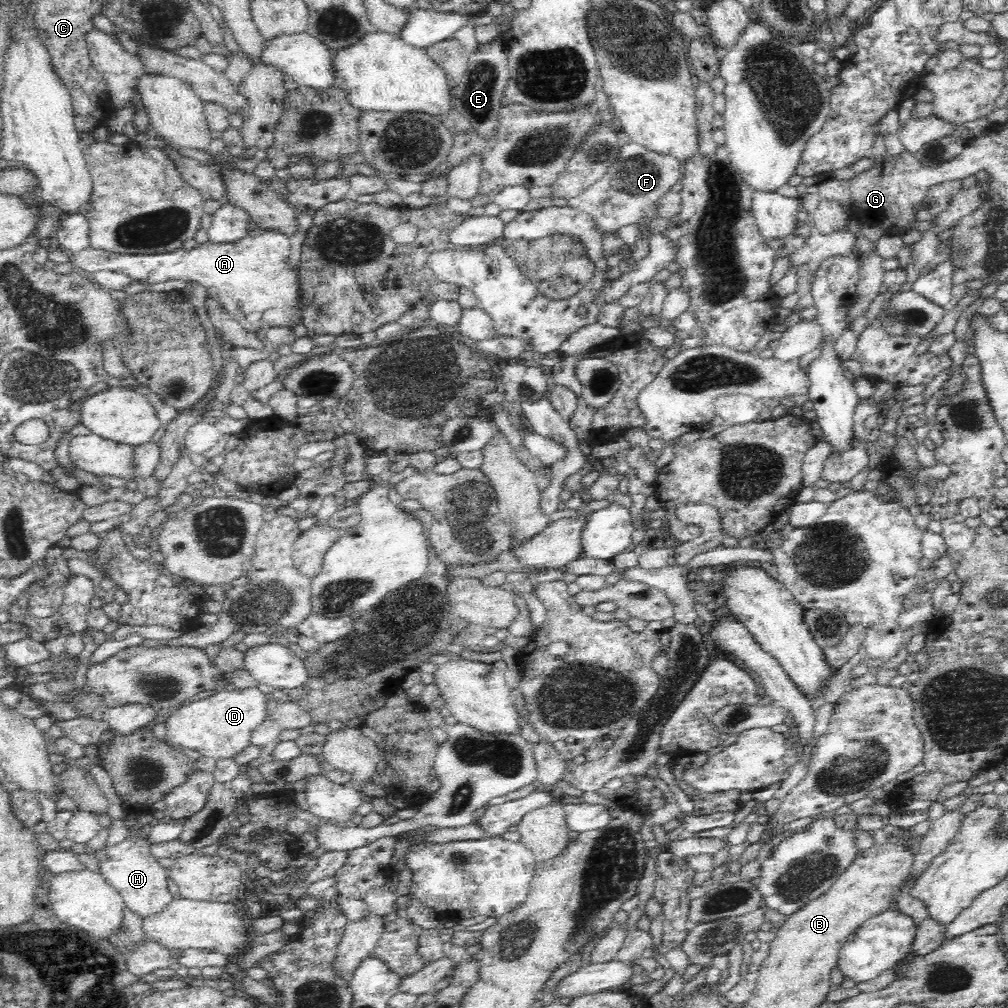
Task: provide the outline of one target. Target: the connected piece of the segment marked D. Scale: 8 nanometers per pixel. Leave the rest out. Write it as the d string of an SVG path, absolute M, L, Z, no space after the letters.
M220 686L219 692L214 692L212 696L180 706L170 714L164 721L167 731L164 740L170 746L180 745L198 751L204 757L233 759L250 746L252 732L269 718L269 700L271 696L258 688L225 690Z

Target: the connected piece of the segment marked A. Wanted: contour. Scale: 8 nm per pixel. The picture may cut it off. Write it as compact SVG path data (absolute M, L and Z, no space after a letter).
M264 230L258 236L244 236L224 244L198 244L192 250L183 247L164 254L117 254L86 248L71 254L74 272L92 276L102 270L126 274L132 281L151 286L170 280L184 280L200 284L222 306L222 310L246 331L262 334L274 327L296 324L296 310L300 310L299 270L288 265L291 254L290 238L282 231Z

